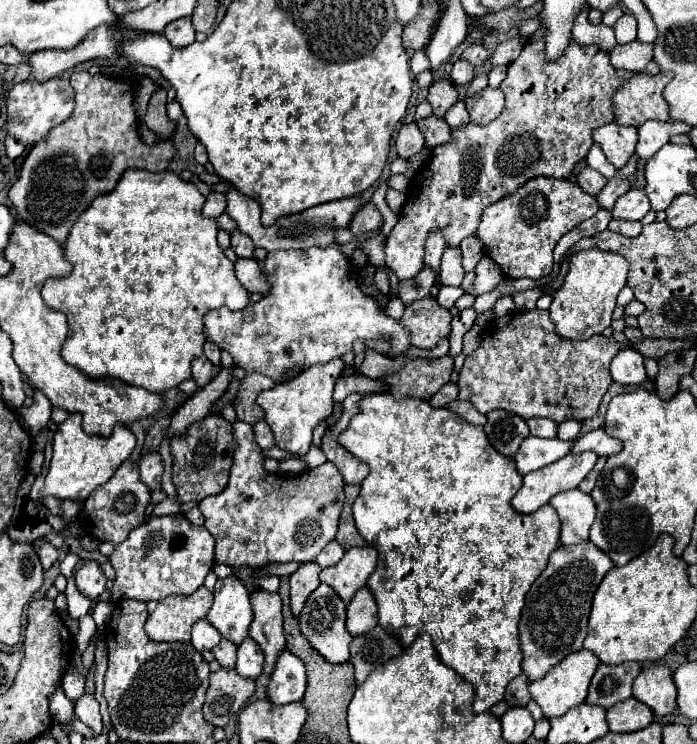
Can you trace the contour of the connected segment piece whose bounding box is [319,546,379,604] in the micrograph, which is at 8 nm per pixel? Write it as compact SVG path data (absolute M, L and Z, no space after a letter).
M373 546L349 548L335 566L323 568L319 572L319 580L331 586L347 604L351 596L367 584L367 578L375 570L377 560L379 556Z

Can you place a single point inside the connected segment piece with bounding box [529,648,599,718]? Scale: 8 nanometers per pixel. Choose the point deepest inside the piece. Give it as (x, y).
(563, 687)

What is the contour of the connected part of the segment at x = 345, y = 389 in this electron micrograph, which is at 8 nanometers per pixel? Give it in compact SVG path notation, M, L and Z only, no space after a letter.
M347 374L341 376L335 384L335 394L333 400L335 402L343 402L349 394L371 394L377 388L385 388L383 382L375 382L367 376L359 376L359 374Z

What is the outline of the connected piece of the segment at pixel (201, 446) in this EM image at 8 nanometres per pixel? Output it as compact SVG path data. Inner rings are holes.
M209 414L201 422L193 422L193 426L189 426L183 436L171 438L173 472L175 472L173 482L177 486L177 498L181 502L203 500L207 496L223 492L223 488L227 486L229 472L233 466L233 452L237 448L231 426L233 424L229 420L225 420L221 414ZM193 476L195 476L195 480L189 480Z

